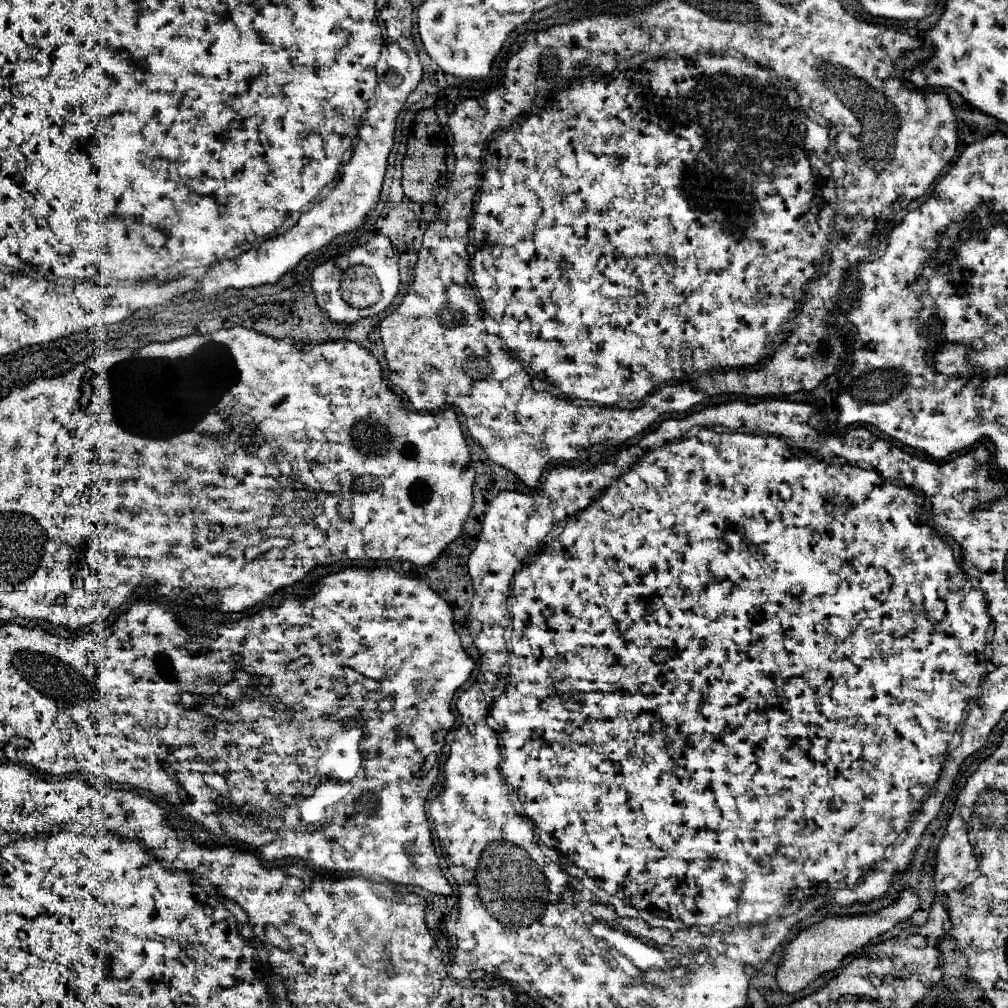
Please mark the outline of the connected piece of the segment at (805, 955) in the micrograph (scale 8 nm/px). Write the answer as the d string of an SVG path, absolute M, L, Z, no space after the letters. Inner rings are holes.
M908 889L908 891L902 891L898 901L894 901L890 907L880 909L876 913L858 915L858 917L828 917L822 923L818 923L806 931L800 931L796 935L796 939L784 949L784 959L782 959L782 963L778 967L778 975L776 975L778 989L782 993L794 995L794 993L802 991L810 981L818 979L822 973L836 971L846 955L862 949L874 937L884 935L896 923L910 919L910 915L918 909L918 905L920 905L918 895L912 889Z

